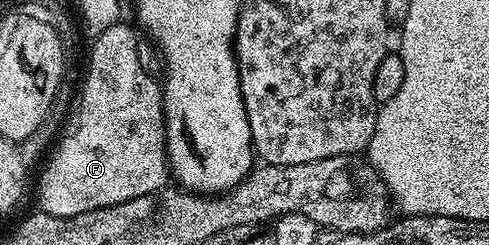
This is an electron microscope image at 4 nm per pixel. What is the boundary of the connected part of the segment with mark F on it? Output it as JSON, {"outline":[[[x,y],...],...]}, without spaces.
{"outline":[[[121,21],[110,25],[110,29],[91,40],[92,52],[88,55],[88,72],[84,75],[80,108],[72,123],[73,131],[65,130],[59,136],[47,156],[48,164],[44,172],[39,172],[34,187],[34,199],[40,202],[39,210],[45,215],[78,217],[78,213],[90,213],[90,209],[102,209],[130,201],[134,197],[146,197],[146,193],[155,193],[169,186],[168,146],[164,136],[164,93],[157,76],[155,79],[140,60],[137,28],[127,27],[126,23]]]}

